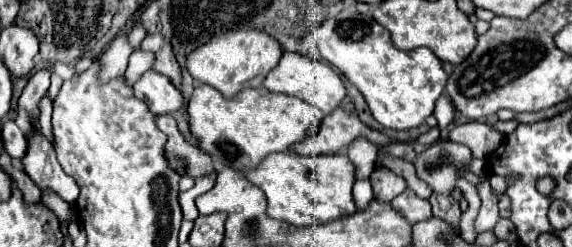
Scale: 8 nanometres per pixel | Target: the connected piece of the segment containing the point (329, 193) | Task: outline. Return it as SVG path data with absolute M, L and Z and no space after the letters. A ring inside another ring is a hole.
M275 152L259 162L257 168L249 170L245 178L259 186L267 196L267 214L275 220L283 220L293 226L319 226L339 216L355 212L351 186L353 164L345 152L321 154L321 156L299 156L291 152Z

